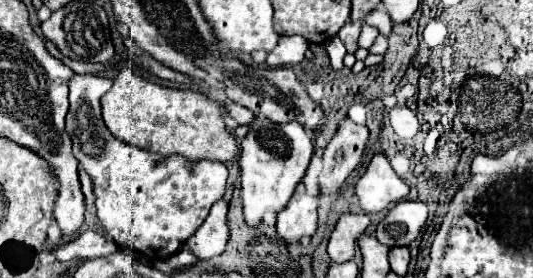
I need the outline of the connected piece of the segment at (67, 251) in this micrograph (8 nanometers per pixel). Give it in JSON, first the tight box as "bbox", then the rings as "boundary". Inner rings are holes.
{"bbox":[53,230,119,262],"boundary":[[[85,230],[75,240],[67,242],[67,244],[59,244],[53,250],[53,256],[59,262],[65,262],[65,260],[87,260],[87,258],[107,256],[107,254],[117,252],[117,250],[119,250],[119,246],[111,238],[105,238],[97,230]]]}

